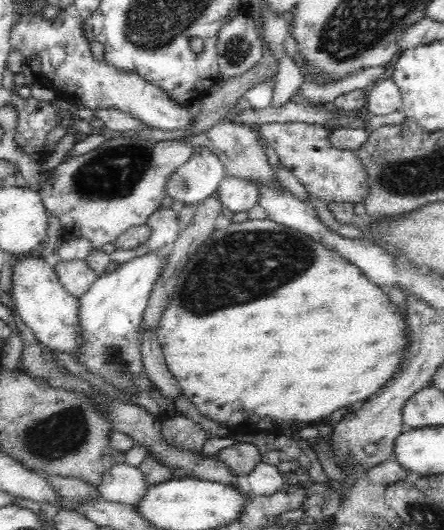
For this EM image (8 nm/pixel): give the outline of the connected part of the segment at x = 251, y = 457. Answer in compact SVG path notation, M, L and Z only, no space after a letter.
M233 443L220 449L214 458L224 465L231 475L246 478L260 461L258 448L252 443Z

